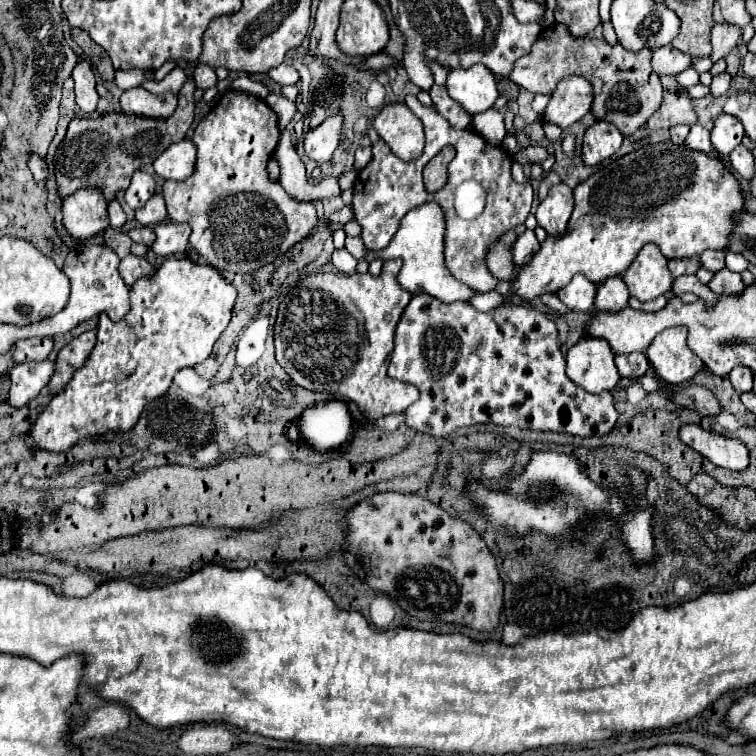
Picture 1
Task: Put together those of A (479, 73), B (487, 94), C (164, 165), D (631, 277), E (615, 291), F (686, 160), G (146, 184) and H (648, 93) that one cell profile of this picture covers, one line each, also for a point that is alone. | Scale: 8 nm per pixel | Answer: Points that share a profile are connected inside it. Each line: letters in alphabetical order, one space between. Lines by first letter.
A B
C
D
E
F
G
H

